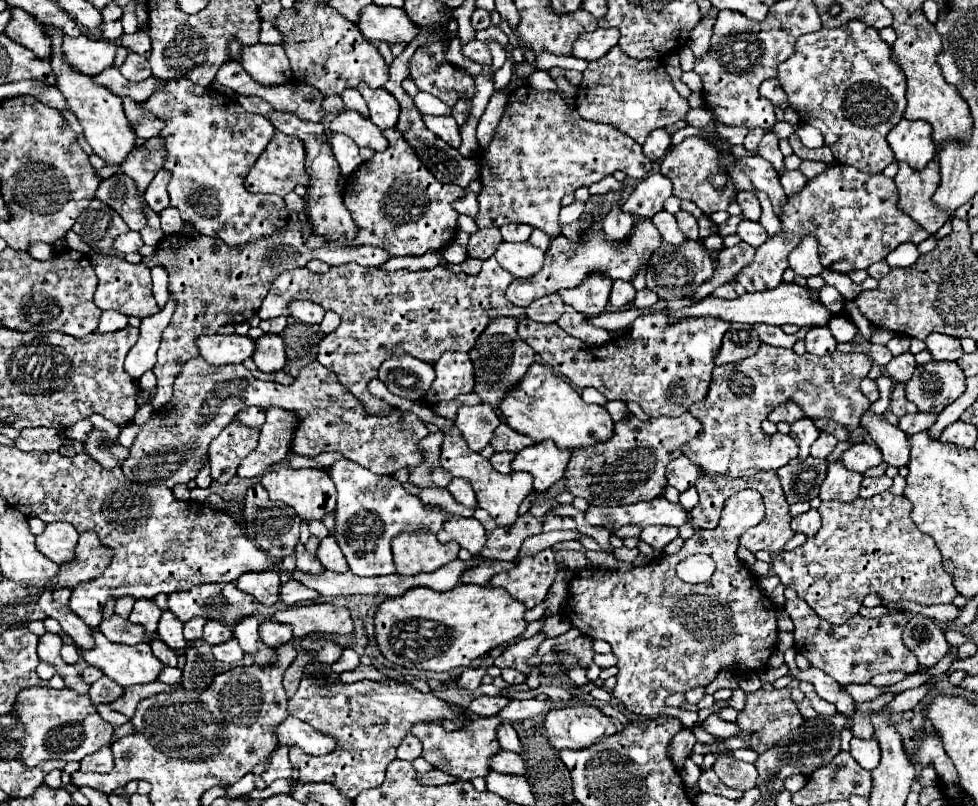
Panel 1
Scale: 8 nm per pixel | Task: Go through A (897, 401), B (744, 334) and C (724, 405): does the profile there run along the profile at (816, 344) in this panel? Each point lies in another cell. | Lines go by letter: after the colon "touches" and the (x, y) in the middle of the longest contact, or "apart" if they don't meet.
A: apart
B: apart
C: touches (820, 355)

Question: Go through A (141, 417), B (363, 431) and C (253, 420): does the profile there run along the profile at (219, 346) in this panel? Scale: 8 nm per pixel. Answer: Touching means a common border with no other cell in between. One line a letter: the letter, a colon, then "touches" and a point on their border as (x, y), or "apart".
A: apart
B: touches (218, 365)
C: apart

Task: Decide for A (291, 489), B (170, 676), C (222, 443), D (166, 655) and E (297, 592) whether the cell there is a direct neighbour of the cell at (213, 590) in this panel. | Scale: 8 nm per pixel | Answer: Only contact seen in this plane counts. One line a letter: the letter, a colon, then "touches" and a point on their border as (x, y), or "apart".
A: apart
B: apart
C: apart
D: apart
E: apart

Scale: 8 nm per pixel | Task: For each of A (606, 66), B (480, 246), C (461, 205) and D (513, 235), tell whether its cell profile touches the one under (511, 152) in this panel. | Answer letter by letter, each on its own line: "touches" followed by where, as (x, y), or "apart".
A: touches (607, 123)
B: touches (490, 226)
C: touches (477, 204)
D: touches (518, 223)

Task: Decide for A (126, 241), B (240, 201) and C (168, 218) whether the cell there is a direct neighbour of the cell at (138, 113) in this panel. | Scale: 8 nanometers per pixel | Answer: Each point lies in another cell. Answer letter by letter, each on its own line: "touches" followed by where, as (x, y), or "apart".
A: apart
B: touches (155, 116)
C: apart

